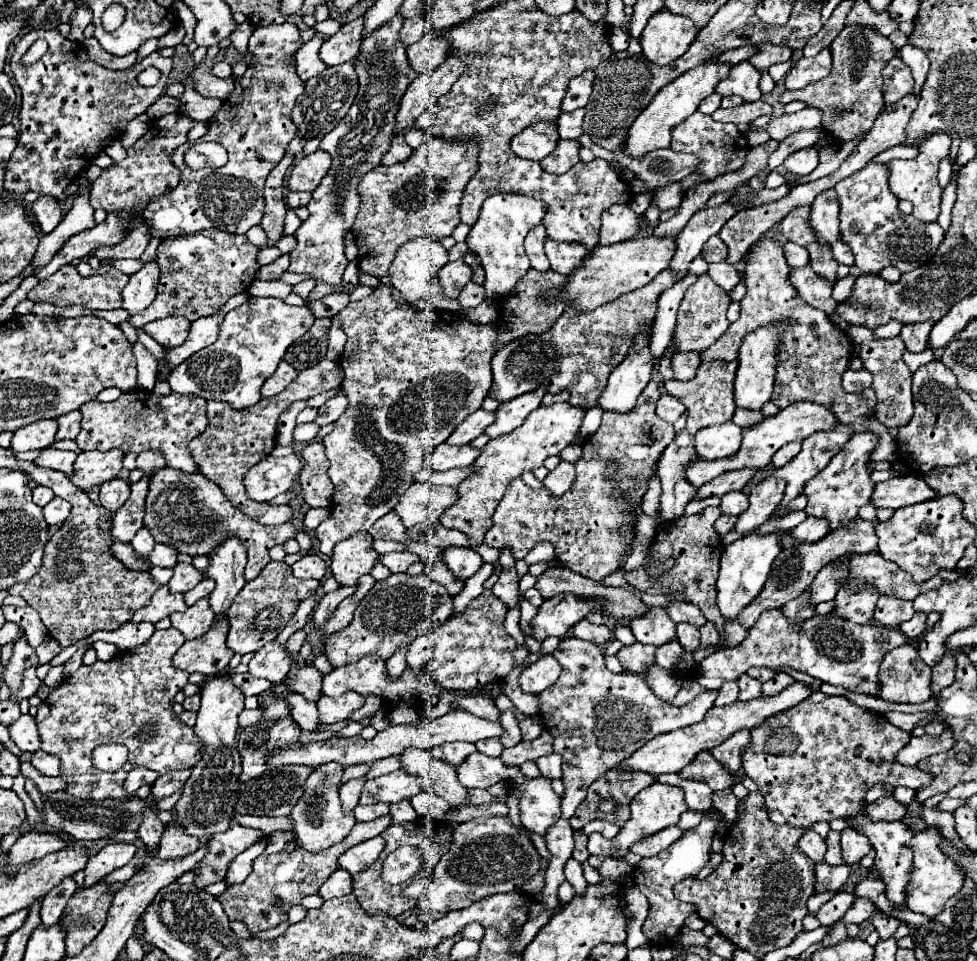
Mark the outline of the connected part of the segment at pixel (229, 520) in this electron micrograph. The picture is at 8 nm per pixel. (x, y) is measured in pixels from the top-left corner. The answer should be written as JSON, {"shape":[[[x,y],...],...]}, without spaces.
{"shape":[[[174,468],[156,470],[150,476],[150,488],[146,496],[146,516],[144,526],[152,532],[154,540],[166,546],[172,546],[176,552],[188,556],[210,556],[214,548],[218,548],[224,540],[236,536],[248,550],[248,564],[244,568],[246,582],[254,580],[260,570],[270,562],[268,550],[276,544],[284,544],[288,538],[298,534],[292,522],[278,526],[262,526],[250,518],[246,518],[238,508],[234,508],[222,490],[210,482],[200,472],[188,474]]]}

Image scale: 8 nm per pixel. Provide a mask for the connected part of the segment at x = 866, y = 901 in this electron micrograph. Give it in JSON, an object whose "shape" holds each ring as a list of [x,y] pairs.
{"shape":[[[856,898],[854,906],[844,914],[842,922],[844,922],[844,924],[850,924],[850,922],[860,924],[860,922],[872,918],[872,914],[874,914],[876,910],[878,910],[878,908],[876,908],[876,904],[874,904],[870,898]]]}

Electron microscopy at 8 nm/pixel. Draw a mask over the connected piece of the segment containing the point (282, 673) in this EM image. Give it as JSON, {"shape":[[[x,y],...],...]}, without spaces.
{"shape":[[[272,640],[254,654],[248,668],[254,678],[266,678],[270,682],[284,682],[290,670],[290,656],[282,644]]]}

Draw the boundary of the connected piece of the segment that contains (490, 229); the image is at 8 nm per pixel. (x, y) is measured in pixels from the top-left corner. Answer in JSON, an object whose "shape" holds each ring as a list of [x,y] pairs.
{"shape":[[[494,194],[484,200],[478,222],[472,226],[466,244],[470,252],[474,252],[482,268],[486,272],[484,288],[486,296],[490,298],[502,298],[510,294],[510,290],[518,284],[518,280],[528,272],[530,262],[524,252],[524,238],[526,234],[542,222],[544,206],[542,202],[536,202],[530,196],[518,196],[518,194]]]}

